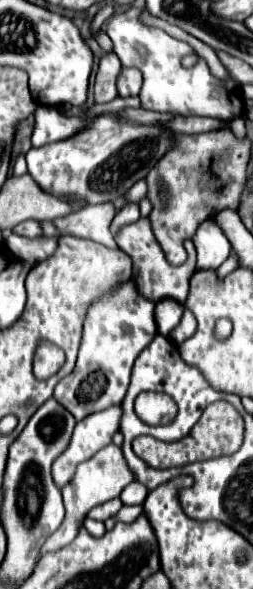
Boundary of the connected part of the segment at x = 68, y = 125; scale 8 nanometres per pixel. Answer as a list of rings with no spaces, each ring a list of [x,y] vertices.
[[[38,106],[35,110],[35,130],[31,144],[39,148],[55,140],[65,140],[67,136],[75,136],[75,132],[81,132],[83,128],[87,128],[87,118],[63,116],[57,112],[57,108]]]

